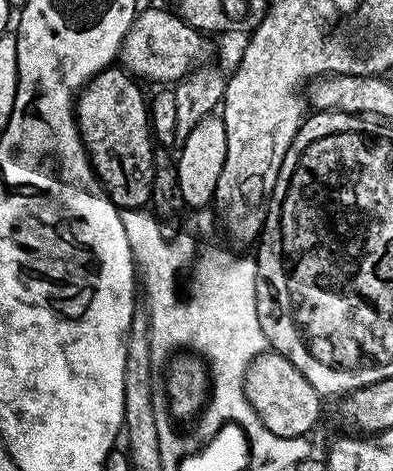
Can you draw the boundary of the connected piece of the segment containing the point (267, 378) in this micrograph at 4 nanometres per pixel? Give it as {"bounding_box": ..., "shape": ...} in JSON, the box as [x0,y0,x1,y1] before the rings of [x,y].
{"bounding_box":[243,351,323,438],"shape":[[[266,351],[264,353],[261,353],[259,356],[256,357],[256,359],[253,360],[253,362],[251,362],[250,365],[244,366],[243,376],[245,379],[245,394],[247,395],[247,399],[251,403],[251,407],[259,415],[259,419],[263,423],[263,427],[274,438],[301,437],[304,435],[304,433],[309,433],[312,431],[313,428],[316,427],[317,420],[319,420],[321,417],[321,401],[323,401],[322,394],[317,393],[315,391],[315,387],[311,387],[311,383],[307,383],[307,379],[303,379],[303,375],[301,374],[301,372],[299,372],[298,369],[294,367],[293,364],[291,364],[290,361],[288,361],[284,355],[282,355],[281,353],[275,353],[272,351]]]}

